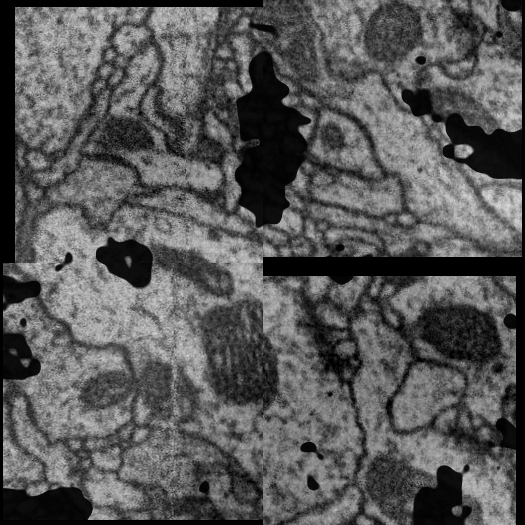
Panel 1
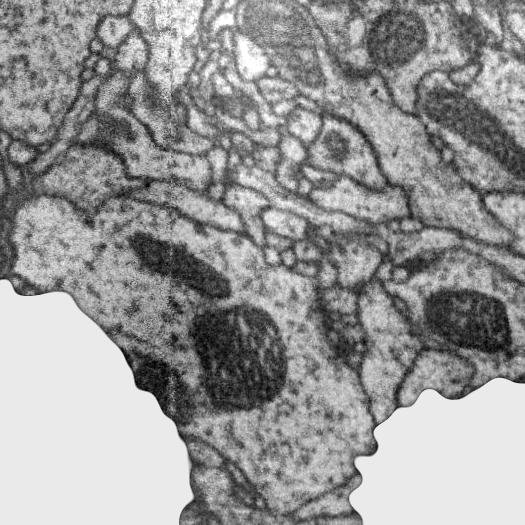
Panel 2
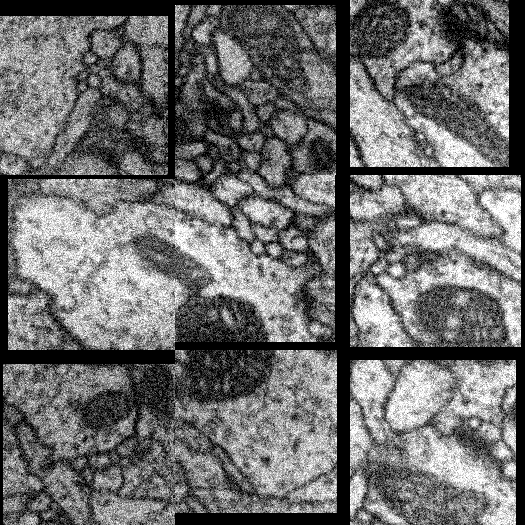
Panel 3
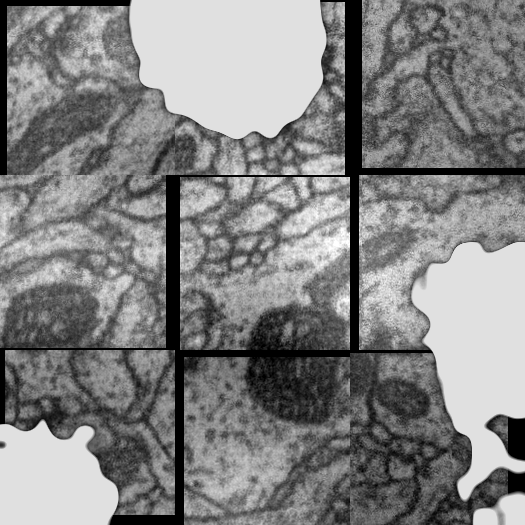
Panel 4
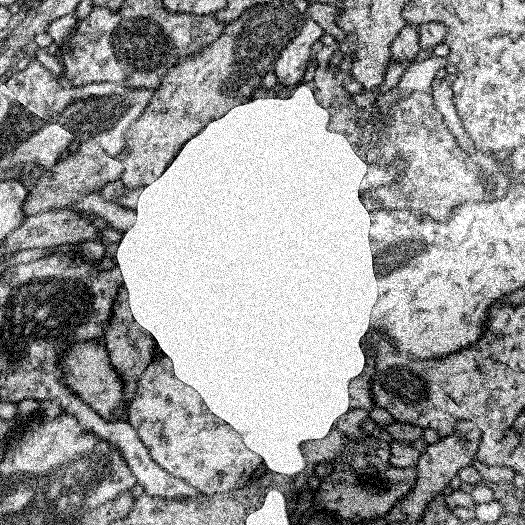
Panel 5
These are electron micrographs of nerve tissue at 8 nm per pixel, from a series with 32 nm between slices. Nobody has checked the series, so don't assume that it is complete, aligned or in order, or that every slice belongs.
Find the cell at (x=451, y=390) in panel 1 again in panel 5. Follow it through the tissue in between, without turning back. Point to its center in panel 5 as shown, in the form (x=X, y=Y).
(x=87, y=370)

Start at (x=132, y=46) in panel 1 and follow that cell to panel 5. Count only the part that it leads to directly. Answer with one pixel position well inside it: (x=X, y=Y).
(x=428, y=35)

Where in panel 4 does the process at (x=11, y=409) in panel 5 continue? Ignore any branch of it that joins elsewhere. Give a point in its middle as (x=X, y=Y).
(x=31, y=412)

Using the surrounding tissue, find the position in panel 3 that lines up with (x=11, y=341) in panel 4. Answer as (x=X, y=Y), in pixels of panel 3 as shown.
(x=498, y=341)

